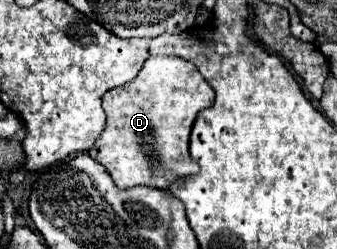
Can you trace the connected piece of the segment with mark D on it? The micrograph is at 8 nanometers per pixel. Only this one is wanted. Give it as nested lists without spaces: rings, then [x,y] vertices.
[[[150,56],[144,62],[140,74],[132,82],[106,92],[102,102],[104,102],[104,112],[108,116],[106,128],[88,154],[100,164],[104,164],[104,168],[110,172],[118,188],[150,186],[166,190],[174,180],[198,172],[198,164],[192,162],[188,152],[190,130],[198,112],[212,106],[214,90],[202,78],[202,74],[194,64],[178,56]]]

